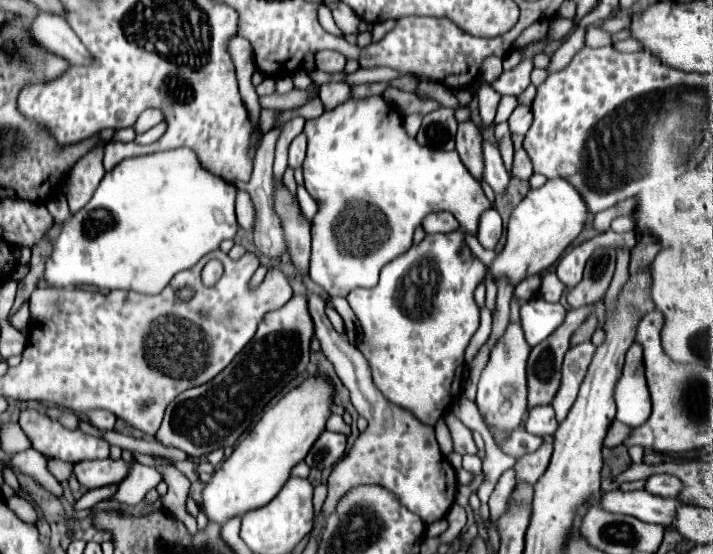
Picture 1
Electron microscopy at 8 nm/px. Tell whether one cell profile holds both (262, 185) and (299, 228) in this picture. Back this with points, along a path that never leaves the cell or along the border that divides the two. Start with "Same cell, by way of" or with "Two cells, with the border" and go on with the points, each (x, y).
Two cells, with the border (277, 183), (274, 185), (275, 208), (277, 216), (280, 216), (281, 226), (283, 227), (285, 238), (288, 244), (287, 254)

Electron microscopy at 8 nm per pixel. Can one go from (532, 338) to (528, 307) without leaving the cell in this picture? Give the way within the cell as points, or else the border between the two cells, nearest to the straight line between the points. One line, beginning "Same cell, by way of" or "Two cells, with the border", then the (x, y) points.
Same cell, by way of (537, 324)

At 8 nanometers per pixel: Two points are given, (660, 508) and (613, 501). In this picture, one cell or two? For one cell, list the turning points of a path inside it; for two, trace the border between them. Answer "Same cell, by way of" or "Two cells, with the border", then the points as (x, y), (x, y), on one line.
Same cell, by way of (637, 502)

